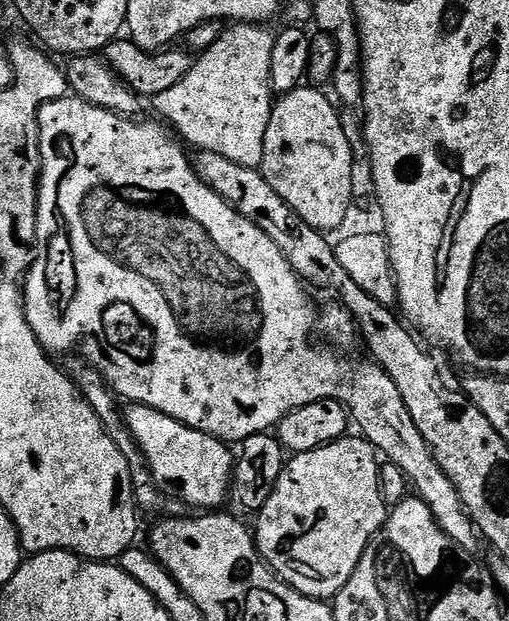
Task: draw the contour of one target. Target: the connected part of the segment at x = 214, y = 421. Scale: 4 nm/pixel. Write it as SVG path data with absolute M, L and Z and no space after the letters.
M75 96L45 102L40 107L40 201L45 207L48 205L50 213L60 214L60 222L49 228L48 239L45 242L43 239L42 242L42 250L44 246L45 252L48 253L48 271L33 269L22 286L24 314L28 317L30 328L41 346L52 356L77 350L112 385L113 392L125 398L125 403L154 408L190 428L219 438L225 444L241 444L255 434L267 434L290 412L306 408L306 404L332 398L335 402L343 404L355 429L356 426L360 429L357 431L368 439L369 444L375 446L387 461L402 468L415 497L421 498L430 508L442 532L446 532L446 536L450 536L450 540L454 540L461 550L472 552L476 546L476 538L478 542L478 531L454 484L450 484L446 472L442 472L438 460L429 450L422 432L418 432L414 420L410 420L410 412L406 412L406 404L402 401L394 380L390 380L384 369L371 361L351 362L350 359L343 358L340 355L343 353L331 345L315 346L312 343L312 329L315 331L318 326L318 310L312 307L307 294L309 291L300 275L295 274L290 268L286 256L278 252L278 244L274 244L274 240L270 240L270 236L266 236L266 232L262 232L258 224L250 224L246 216L242 216L233 206L226 204L226 200L222 200L218 192L214 192L212 187L196 175L193 159L184 155L185 147L171 134L172 139L159 121L136 121L140 120L117 114L115 110L98 108Z

